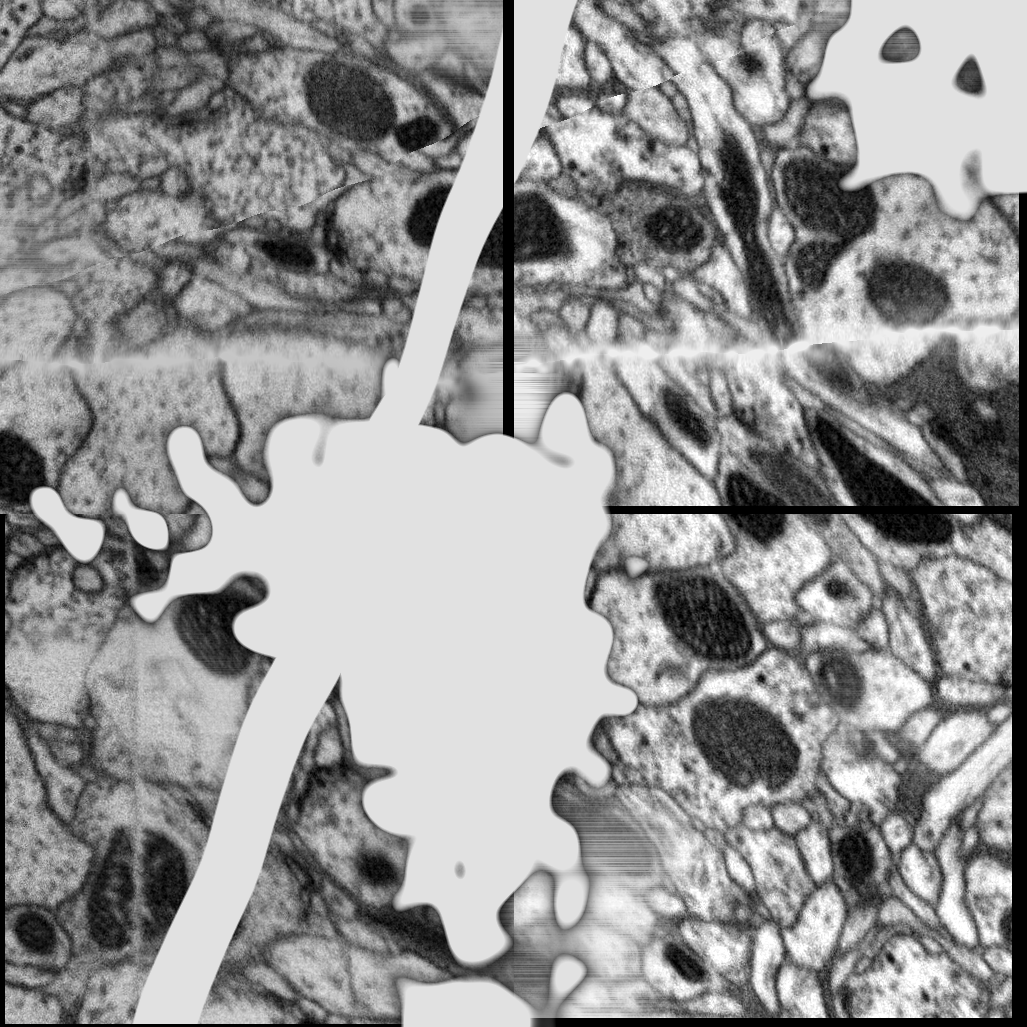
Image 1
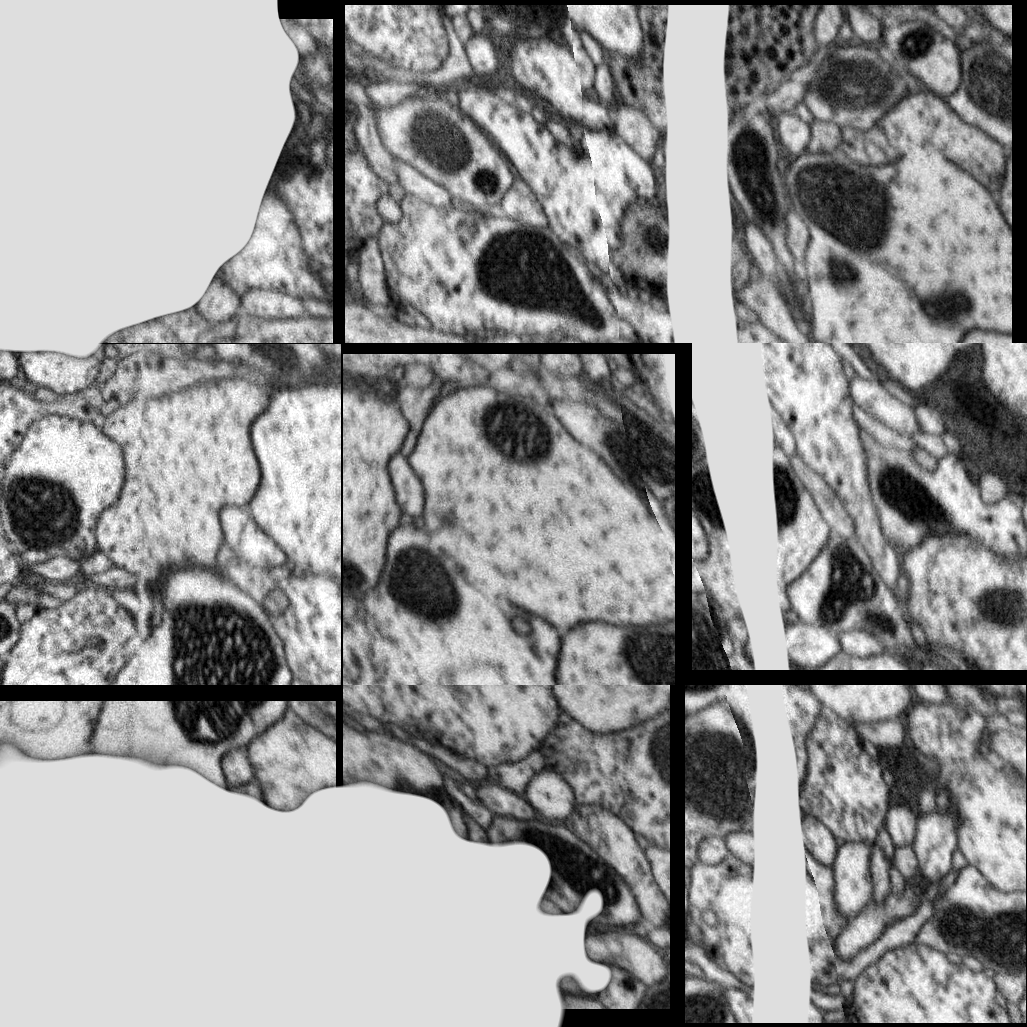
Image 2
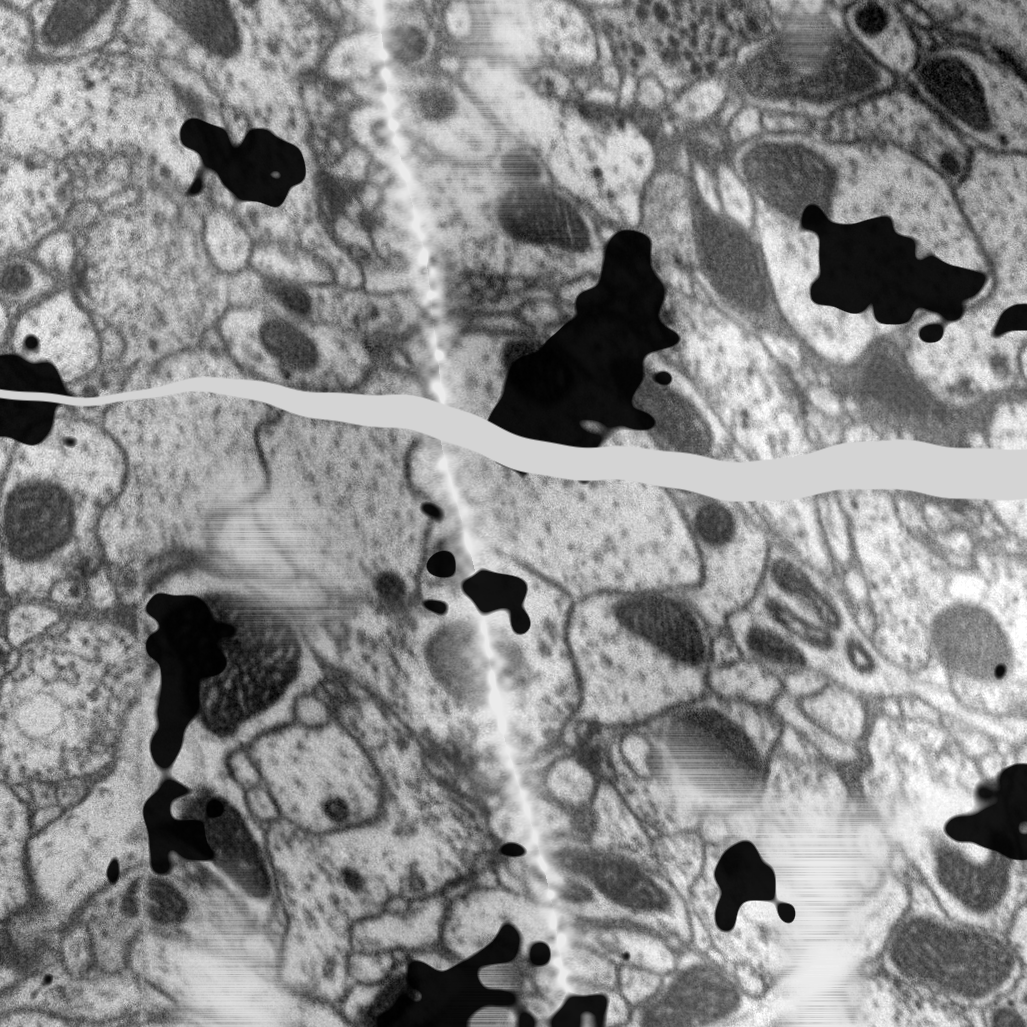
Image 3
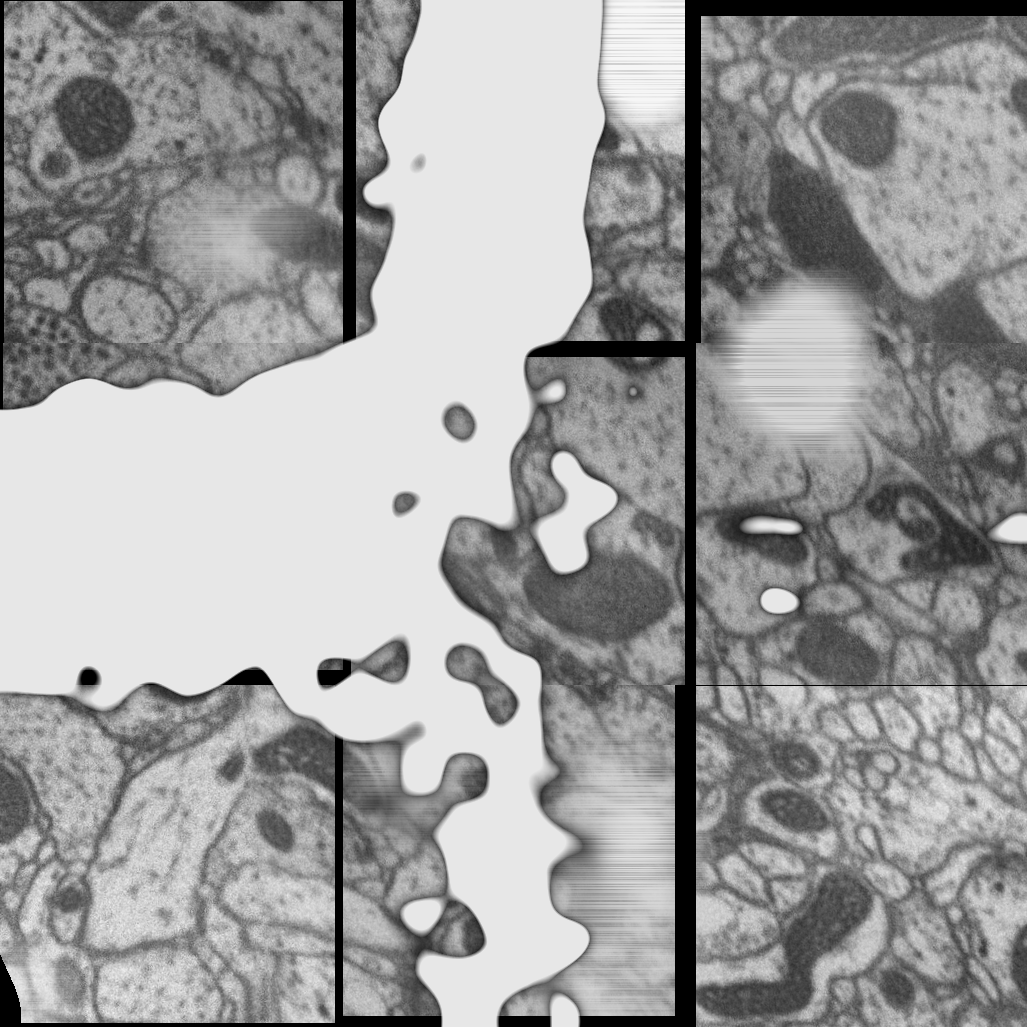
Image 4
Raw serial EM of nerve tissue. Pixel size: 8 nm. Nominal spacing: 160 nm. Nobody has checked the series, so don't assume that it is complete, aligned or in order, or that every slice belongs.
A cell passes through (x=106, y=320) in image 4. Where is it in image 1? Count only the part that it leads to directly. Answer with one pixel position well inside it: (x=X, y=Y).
(x=30, y=324)

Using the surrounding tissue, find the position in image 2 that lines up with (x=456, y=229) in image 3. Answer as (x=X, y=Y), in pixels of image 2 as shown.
(x=467, y=275)

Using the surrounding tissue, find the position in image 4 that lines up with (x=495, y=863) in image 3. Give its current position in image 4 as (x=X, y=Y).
(x=600, y=759)

